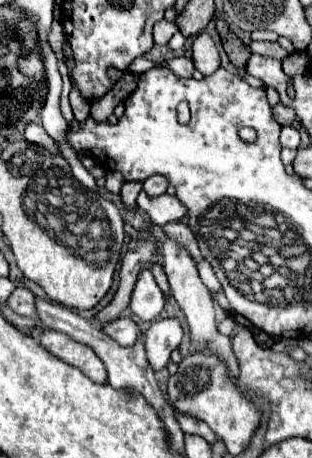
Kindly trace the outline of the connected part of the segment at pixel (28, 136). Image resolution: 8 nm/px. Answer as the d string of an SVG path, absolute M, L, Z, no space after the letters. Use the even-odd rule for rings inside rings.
M34 122L29 123L25 129L24 137L28 143L62 156L59 145L47 135L42 126L39 126Z

